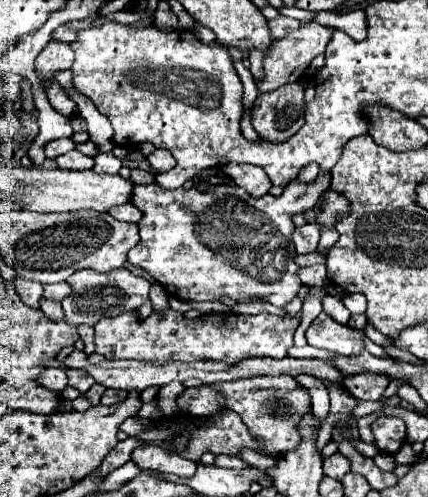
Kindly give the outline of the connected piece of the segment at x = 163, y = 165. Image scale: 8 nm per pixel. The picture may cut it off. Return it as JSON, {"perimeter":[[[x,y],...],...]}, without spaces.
{"perimeter":[[[155,150],[153,154],[149,154],[147,156],[147,162],[149,162],[149,166],[159,174],[159,172],[167,172],[167,170],[171,170],[177,162],[175,162],[175,158],[167,152],[167,150]]]}

